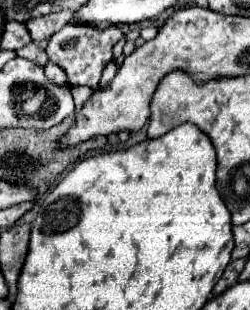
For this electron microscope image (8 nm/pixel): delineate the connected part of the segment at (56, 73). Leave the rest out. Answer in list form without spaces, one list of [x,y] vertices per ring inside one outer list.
[[[47,62],[47,64],[45,64],[45,72],[47,72],[47,76],[49,76],[53,82],[57,82],[59,86],[69,86],[65,70],[61,70],[57,64],[53,64],[53,62]]]

